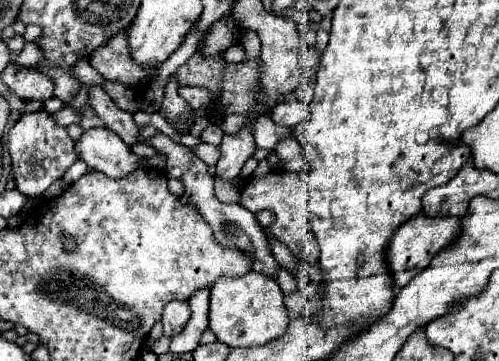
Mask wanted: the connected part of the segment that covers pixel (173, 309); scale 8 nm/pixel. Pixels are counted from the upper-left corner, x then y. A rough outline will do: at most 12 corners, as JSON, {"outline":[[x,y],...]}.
{"outline":[[171,300],[163,308],[165,336],[179,334],[191,318],[189,302]]}

